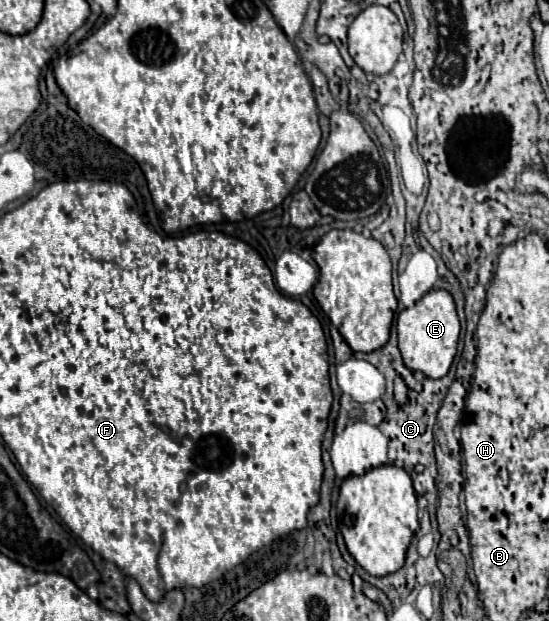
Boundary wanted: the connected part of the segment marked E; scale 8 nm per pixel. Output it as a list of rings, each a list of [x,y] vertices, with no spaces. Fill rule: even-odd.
[[[436,289],[426,293],[414,307],[404,309],[398,315],[398,347],[404,359],[404,365],[410,371],[420,371],[430,379],[440,379],[448,373],[454,355],[458,351],[458,335],[460,321],[456,315],[456,307],[452,295],[444,289]]]

